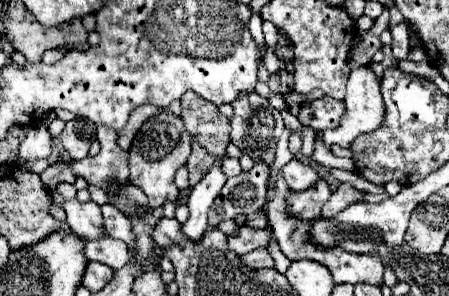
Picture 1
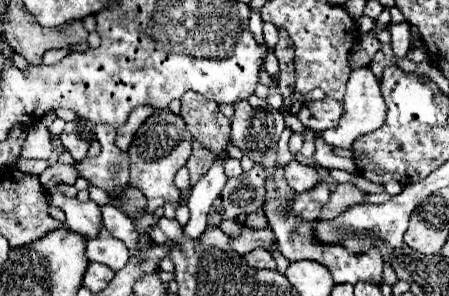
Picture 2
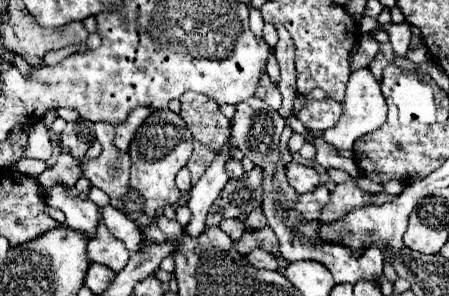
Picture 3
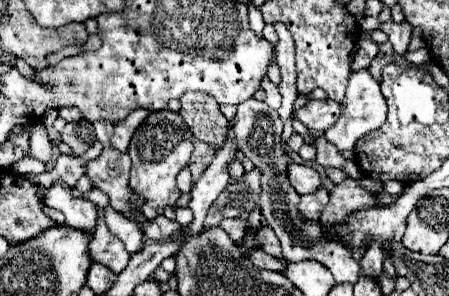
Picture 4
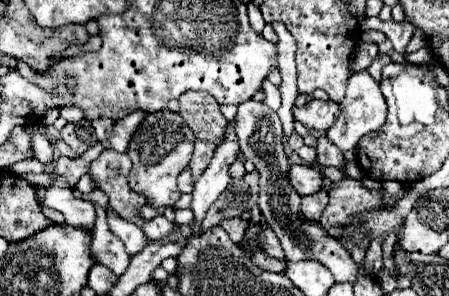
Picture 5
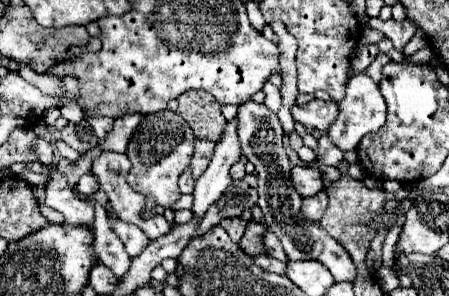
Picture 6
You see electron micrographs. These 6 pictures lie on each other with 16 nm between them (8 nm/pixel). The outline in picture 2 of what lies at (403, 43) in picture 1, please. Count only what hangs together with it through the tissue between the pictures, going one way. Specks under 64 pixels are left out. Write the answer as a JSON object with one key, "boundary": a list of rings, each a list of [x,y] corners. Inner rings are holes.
{"boundary":[[[406,22],[402,24],[388,24],[386,30],[390,32],[392,38],[392,50],[396,58],[404,58],[406,52],[410,50],[410,26]]]}

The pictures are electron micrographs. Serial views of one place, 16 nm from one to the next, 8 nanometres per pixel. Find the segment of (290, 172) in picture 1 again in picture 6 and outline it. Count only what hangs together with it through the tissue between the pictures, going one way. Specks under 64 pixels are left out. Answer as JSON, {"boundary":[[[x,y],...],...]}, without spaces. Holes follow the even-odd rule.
{"boundary":[[[294,166],[292,168],[292,184],[300,196],[316,196],[318,192],[324,190],[322,182],[322,172],[304,168],[304,166]]]}

